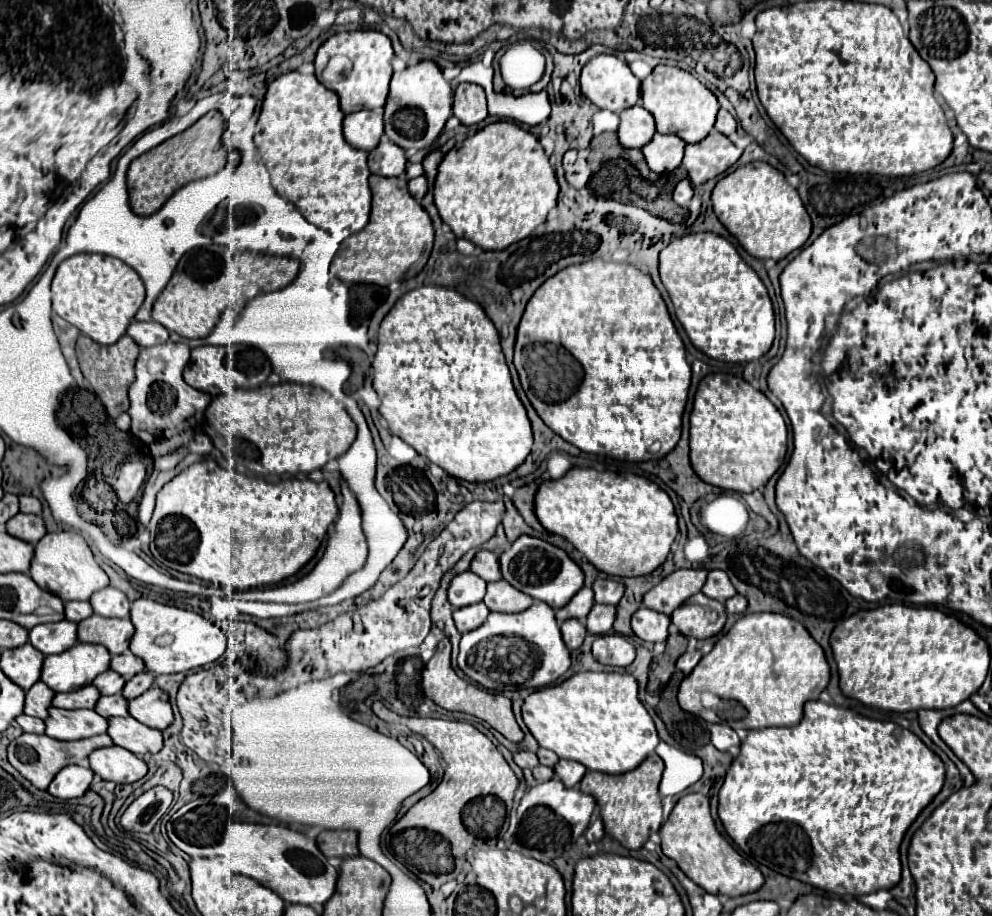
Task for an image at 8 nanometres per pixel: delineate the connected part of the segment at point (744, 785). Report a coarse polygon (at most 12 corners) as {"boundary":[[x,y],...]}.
{"boundary":[[826,702],[748,732],[718,816],[834,894],[900,882],[944,786],[910,730]]}

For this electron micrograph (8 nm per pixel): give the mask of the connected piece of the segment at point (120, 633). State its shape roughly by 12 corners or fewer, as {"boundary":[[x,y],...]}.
{"boundary":[[98,614],[78,624],[78,640],[102,644],[110,654],[128,650],[130,618]]}

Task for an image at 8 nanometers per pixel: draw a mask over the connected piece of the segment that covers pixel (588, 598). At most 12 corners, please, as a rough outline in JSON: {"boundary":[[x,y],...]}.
{"boundary":[[582,588],[556,612],[562,624],[566,618],[582,622],[594,604],[594,592]]}

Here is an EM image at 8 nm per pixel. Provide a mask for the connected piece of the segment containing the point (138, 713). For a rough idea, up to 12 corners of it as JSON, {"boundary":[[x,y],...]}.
{"boundary":[[156,686],[130,700],[138,722],[166,730],[172,724],[168,694]]}

